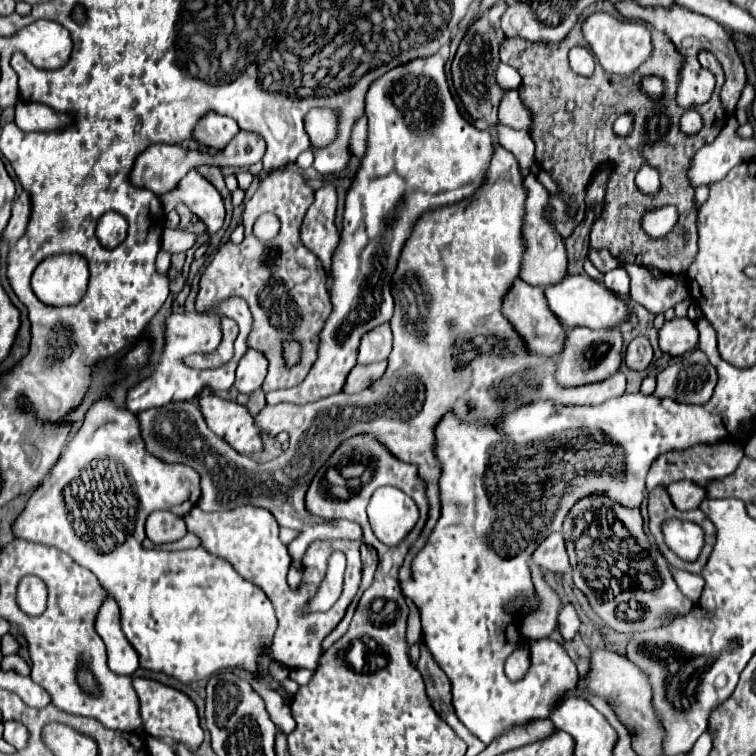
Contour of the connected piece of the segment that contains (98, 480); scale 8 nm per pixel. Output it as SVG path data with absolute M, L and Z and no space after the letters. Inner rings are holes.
M110 400L96 402L86 420L68 442L52 474L32 492L26 508L12 524L16 538L56 546L74 562L96 574L98 582L114 596L122 612L122 632L140 656L140 668L164 672L166 676L192 684L214 674L240 670L256 672L258 664L270 656L270 644L276 632L276 610L268 596L252 582L246 582L226 560L212 556L204 548L162 552L144 550L144 522L156 510L168 510L184 516L200 500L200 474L186 464L168 464L146 452L140 436L138 416L114 406ZM138 568L148 568L148 576L136 576Z

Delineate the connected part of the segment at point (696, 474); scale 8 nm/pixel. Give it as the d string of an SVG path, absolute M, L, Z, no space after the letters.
M720 442L720 444L698 444L696 448L688 448L686 452L666 452L666 454L660 454L654 462L652 462L652 468L648 470L648 476L646 476L646 488L652 490L656 488L658 484L664 484L668 486L670 482L676 482L676 480L692 480L700 486L706 486L708 480L716 480L716 478L722 478L722 476L728 476L736 470L738 462L742 460L742 446L736 444L736 442Z

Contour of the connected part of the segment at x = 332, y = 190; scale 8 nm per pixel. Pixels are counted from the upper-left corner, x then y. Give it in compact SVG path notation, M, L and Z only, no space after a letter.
M320 186L316 190L312 206L304 216L300 238L302 244L322 260L326 272L330 270L330 258L340 238L338 228L334 226L334 216L336 216L336 186Z

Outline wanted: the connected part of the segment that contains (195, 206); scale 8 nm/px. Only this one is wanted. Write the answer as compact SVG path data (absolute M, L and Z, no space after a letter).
M190 170L174 190L160 196L160 202L165 213L174 210L178 204L186 204L190 212L200 216L200 220L206 224L208 234L214 234L222 228L226 214L224 202L218 190L196 170Z

